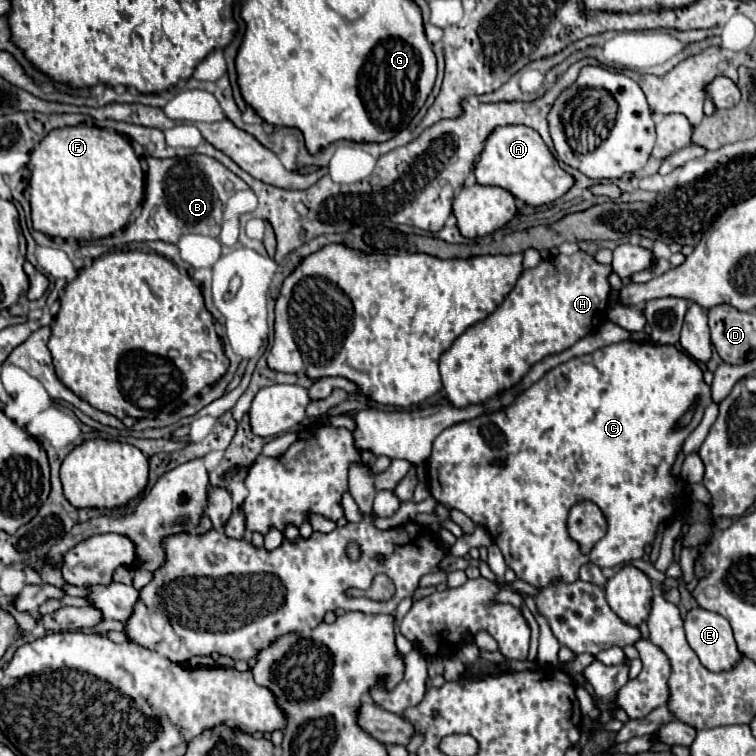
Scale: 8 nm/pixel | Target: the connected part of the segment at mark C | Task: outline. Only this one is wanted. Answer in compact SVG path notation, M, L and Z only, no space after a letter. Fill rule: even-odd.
M623 341L623 343L607 345L603 349L597 349L597 351L589 353L589 355L573 357L571 361L551 369L537 383L533 383L529 389L525 389L521 395L517 395L515 401L507 407L507 411L497 411L495 415L483 415L481 419L457 423L455 427L445 429L435 439L433 453L427 461L429 491L431 491L431 495L437 503L445 505L447 509L457 509L457 511L465 513L473 523L481 523L489 531L489 535L493 537L495 545L501 549L507 567L515 571L517 579L523 579L523 581L527 581L535 587L549 587L557 581L573 583L573 581L577 581L579 569L585 563L595 563L597 567L605 569L605 567L619 567L621 563L629 563L633 559L641 559L643 557L643 547L655 543L659 525L671 521L677 515L677 509L689 507L687 485L679 477L679 491L677 491L677 477L671 473L671 469L673 469L673 463L675 463L679 451L681 451L681 447L683 447L683 441L699 425L699 421L703 417L703 411L709 403L711 403L711 389L703 381L703 373L699 369L699 365L691 357L687 357L685 353L677 351L675 347L659 347L659 345L653 345L653 343L647 343L647 341L645 343ZM691 409L693 409L691 421L685 427L677 427L677 421ZM579 501L593 501L603 511L603 515L607 519L607 525L609 525L605 537L599 539L587 555L579 549L577 541L573 541L569 537L569 531L567 531L569 509Z

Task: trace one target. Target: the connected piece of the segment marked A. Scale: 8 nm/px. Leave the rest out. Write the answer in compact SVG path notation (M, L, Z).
M523 125L497 127L489 135L473 173L479 185L503 187L515 199L531 207L551 205L553 201L563 197L573 185L573 177L559 167L557 159L553 157L549 147L543 143L541 135L537 131L531 131L531 127L523 127Z

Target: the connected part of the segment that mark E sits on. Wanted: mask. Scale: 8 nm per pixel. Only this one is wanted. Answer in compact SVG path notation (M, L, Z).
M701 607L687 613L685 635L689 647L709 671L731 671L743 657L727 619Z

